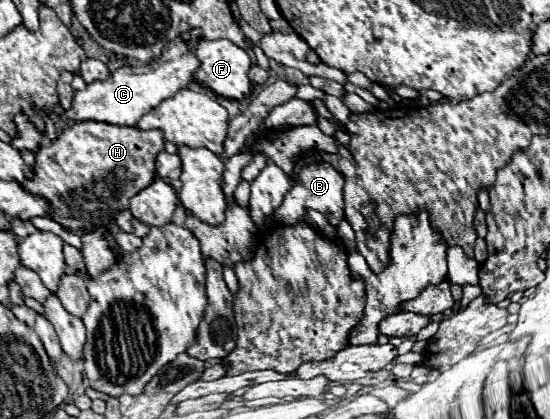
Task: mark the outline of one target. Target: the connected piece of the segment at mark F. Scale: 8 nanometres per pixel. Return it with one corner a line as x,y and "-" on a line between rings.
215,39
215,41
201,41
197,47
197,57
201,61
201,67
197,69
195,79
203,85
207,85
211,91
215,91
217,95
223,95
227,99
245,99
251,93
251,81
247,77
249,67
251,67
251,59
247,55
245,49
237,47
235,43
229,43
229,39

